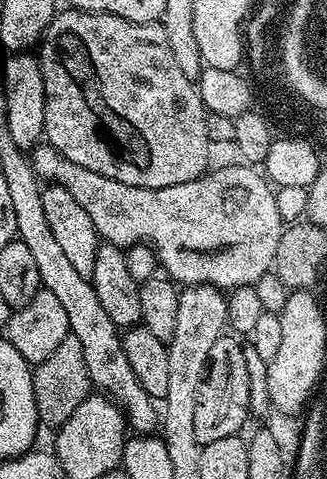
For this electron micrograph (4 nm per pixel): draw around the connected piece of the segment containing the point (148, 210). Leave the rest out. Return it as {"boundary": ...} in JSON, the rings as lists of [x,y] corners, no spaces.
{"boundary":[[[49,144],[35,146],[29,155],[29,159],[31,164],[34,165],[36,176],[43,183],[63,186],[64,188],[68,188],[68,192],[72,192],[74,199],[80,203],[80,208],[84,208],[84,212],[88,212],[88,217],[92,219],[92,224],[103,243],[123,248],[148,244],[157,258],[157,265],[162,270],[163,268],[166,269],[163,270],[165,277],[173,280],[175,283],[181,284],[183,287],[210,285],[218,287],[223,292],[229,292],[237,290],[239,286],[254,286],[255,282],[267,277],[271,273],[274,257],[276,256],[276,244],[282,235],[284,223],[280,212],[276,212],[276,200],[274,199],[274,190],[271,183],[259,171],[258,175],[254,171],[257,169],[253,165],[222,166],[219,170],[211,169],[209,172],[200,175],[196,180],[188,180],[188,184],[172,184],[172,188],[156,188],[153,190],[152,188],[136,188],[132,184],[120,184],[120,180],[112,180],[108,176],[100,176],[100,172],[88,172],[88,168],[80,168],[80,164],[72,164],[72,160],[68,160],[63,154],[56,152],[56,148],[52,148]]]}

